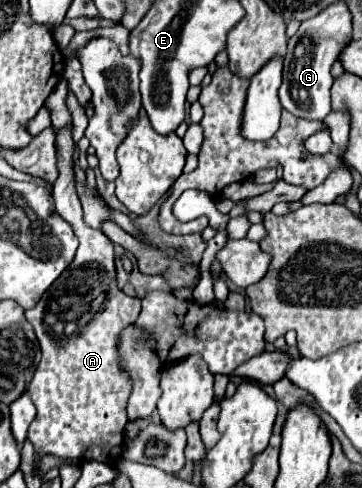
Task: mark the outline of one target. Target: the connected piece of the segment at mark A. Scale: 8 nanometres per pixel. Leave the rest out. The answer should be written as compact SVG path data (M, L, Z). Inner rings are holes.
M72 123L64 125L56 137L56 159L58 159L58 179L52 189L52 197L56 201L56 211L72 225L80 245L72 265L50 285L50 289L42 295L36 307L26 311L26 319L36 331L40 341L42 359L36 367L34 379L28 385L28 395L36 405L36 417L28 429L28 439L34 443L40 455L52 453L60 459L72 459L74 463L82 461L104 461L114 463L118 461L124 444L124 427L128 423L126 417L126 401L130 395L130 381L126 371L122 369L116 353L116 339L118 333L134 323L140 313L140 299L128 297L116 287L116 273L114 273L114 247L112 241L100 231L90 229L82 221L82 203L76 193L76 175L74 175L74 139L72 139Z

